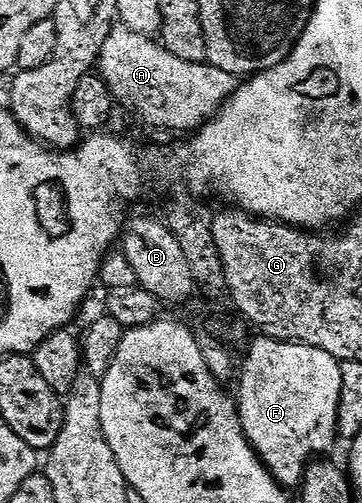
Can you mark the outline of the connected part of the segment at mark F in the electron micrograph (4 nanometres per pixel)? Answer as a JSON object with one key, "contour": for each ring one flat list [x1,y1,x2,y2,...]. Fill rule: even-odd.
{"contour":[[260,335,245,355,238,369,240,397,238,408,244,433,253,449,260,455,268,472,281,487,299,486,304,472,313,460,328,455,338,442,338,403,342,395,342,371,340,362,326,351,313,345,302,345,298,341,277,341,276,338]]}

